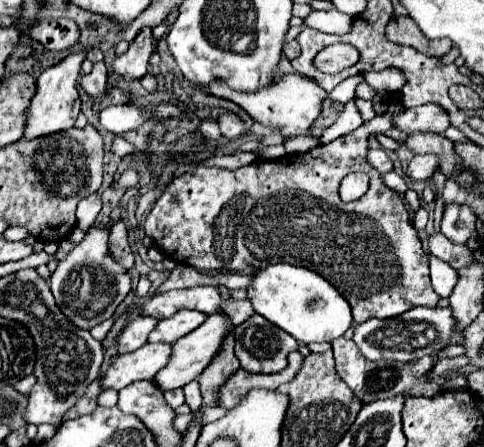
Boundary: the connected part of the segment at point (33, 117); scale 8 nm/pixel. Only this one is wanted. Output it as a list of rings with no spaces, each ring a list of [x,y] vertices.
[[[85,52],[83,54],[71,54],[61,64],[39,74],[37,92],[29,104],[29,110],[27,110],[27,124],[25,124],[25,132],[23,132],[25,140],[35,140],[35,138],[63,132],[63,130],[69,130],[75,126],[79,108],[81,108],[75,84],[79,80],[83,60],[85,60]]]

